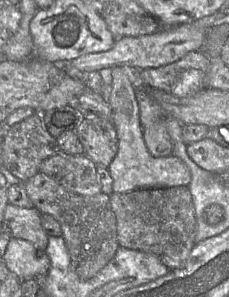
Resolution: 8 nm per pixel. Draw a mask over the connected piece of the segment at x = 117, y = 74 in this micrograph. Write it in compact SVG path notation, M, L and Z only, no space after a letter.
M121 66L112 67L112 83L110 87L104 88L101 95L109 103L112 110L111 122L115 127L118 139L118 150L115 159L108 166L108 171L113 179L113 192L126 192L135 189L188 186L191 181L191 172L187 165L177 156L171 154L166 157L154 157L148 151L144 139L143 128L140 124L139 106L136 99L136 89L131 83L131 72L133 68Z

